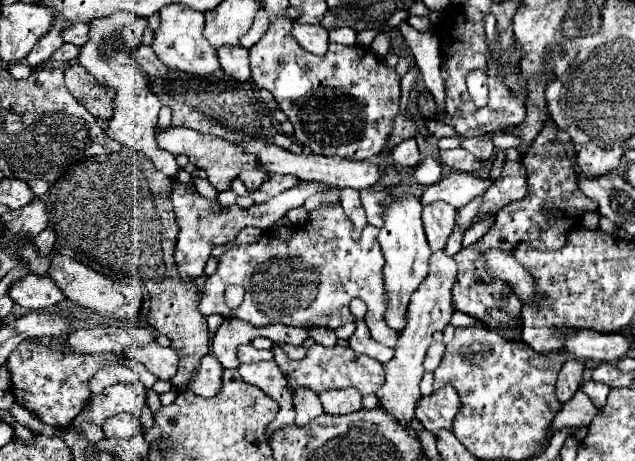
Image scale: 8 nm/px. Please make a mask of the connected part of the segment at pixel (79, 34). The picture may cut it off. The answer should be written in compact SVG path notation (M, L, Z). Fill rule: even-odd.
M70 24L70 26L66 26L66 30L62 30L62 36L66 42L82 46L88 38L88 26L86 24Z

